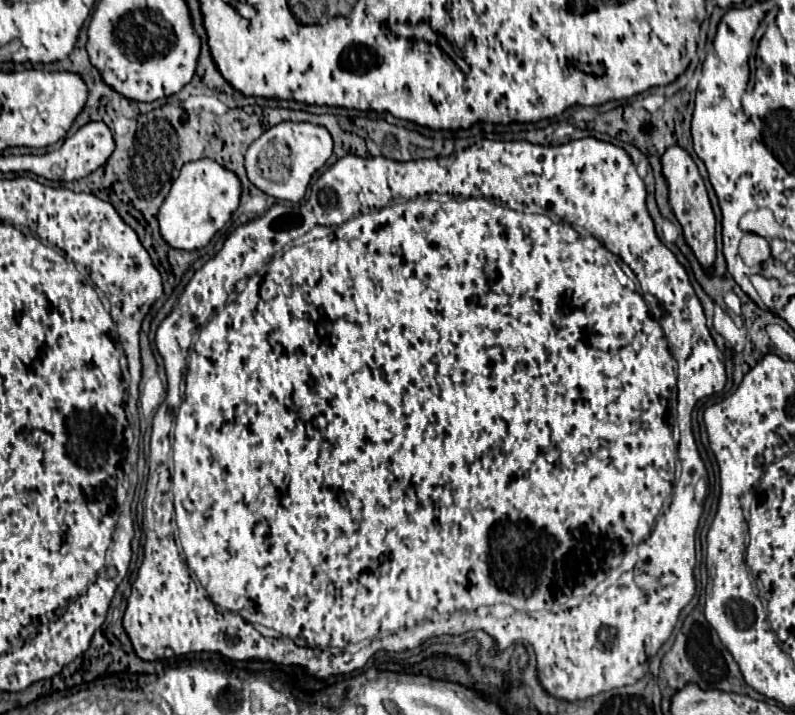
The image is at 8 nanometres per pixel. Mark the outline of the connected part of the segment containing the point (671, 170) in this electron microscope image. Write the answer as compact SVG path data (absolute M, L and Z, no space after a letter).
M679 145L669 147L661 155L661 165L663 165L663 177L669 187L669 205L683 229L685 243L691 247L693 255L697 257L697 261L705 269L705 273L711 273L713 263L715 263L715 215L713 215L711 203L707 197L705 183L699 177L697 165L691 159L691 155L685 149L681 149Z

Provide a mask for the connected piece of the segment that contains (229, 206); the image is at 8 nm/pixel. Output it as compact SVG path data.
M201 159L185 163L177 181L159 209L161 237L173 247L183 251L195 251L213 239L213 235L231 219L239 205L241 181L235 173L217 165L213 159Z

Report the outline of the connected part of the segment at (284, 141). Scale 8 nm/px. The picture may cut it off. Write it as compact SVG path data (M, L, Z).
M279 123L265 131L245 153L245 171L249 181L265 195L285 201L301 201L311 175L325 165L333 153L333 139L325 127L311 123Z

